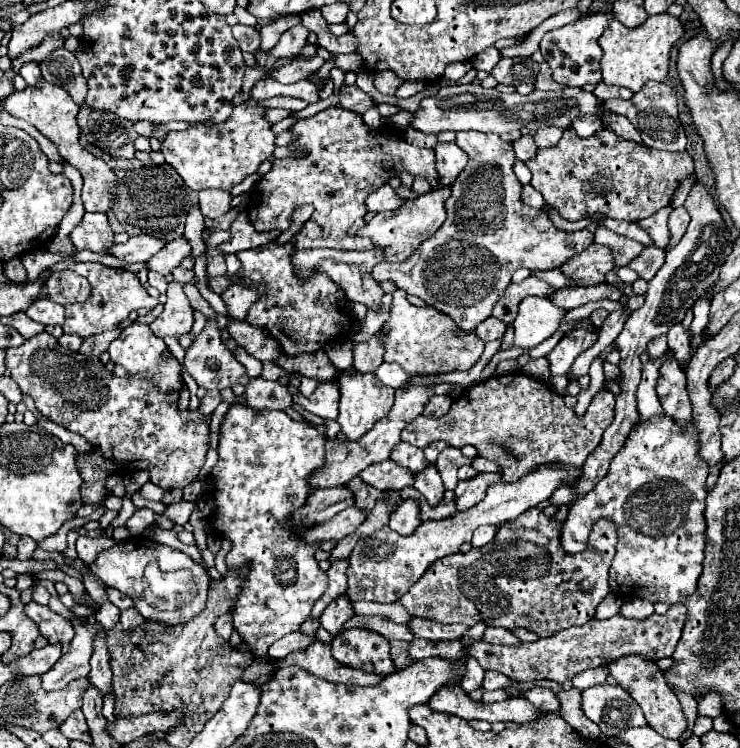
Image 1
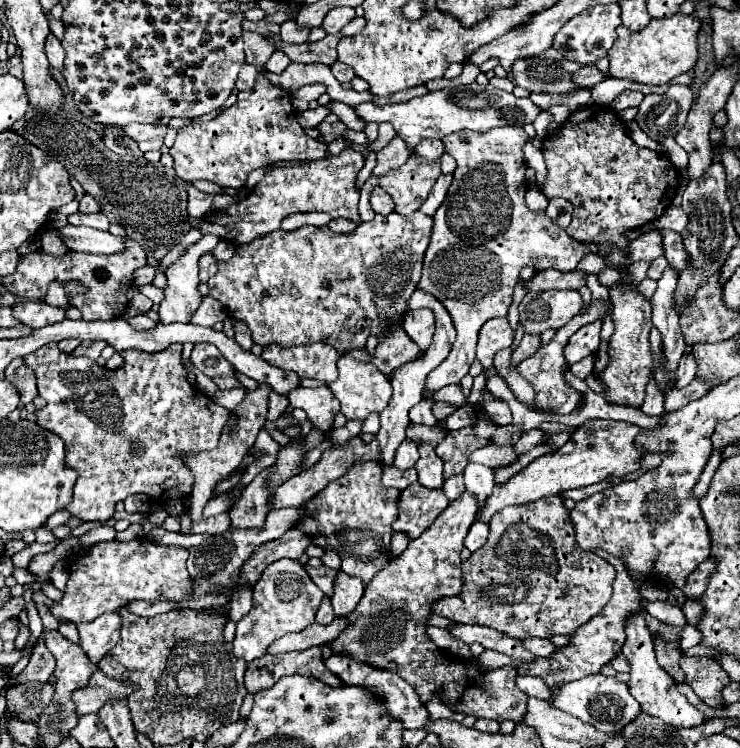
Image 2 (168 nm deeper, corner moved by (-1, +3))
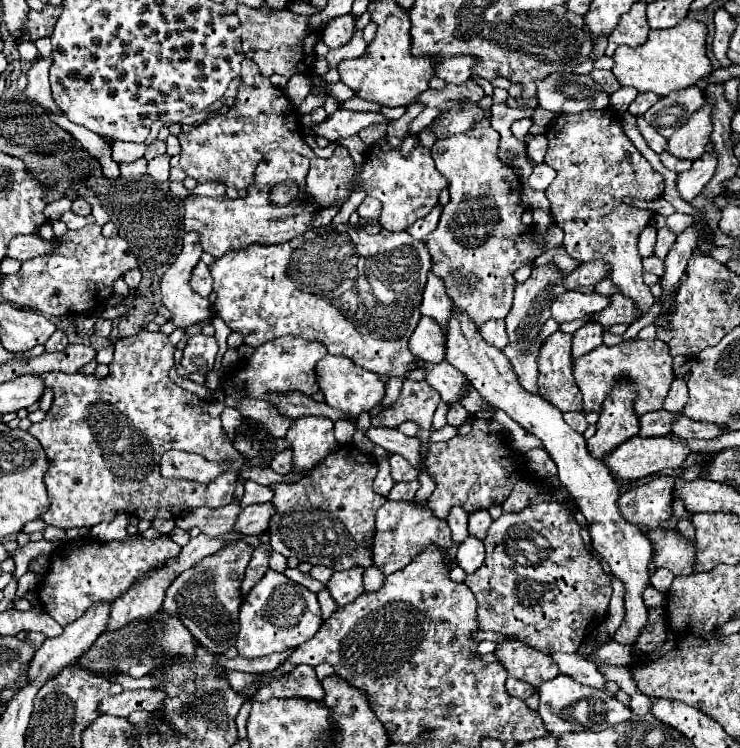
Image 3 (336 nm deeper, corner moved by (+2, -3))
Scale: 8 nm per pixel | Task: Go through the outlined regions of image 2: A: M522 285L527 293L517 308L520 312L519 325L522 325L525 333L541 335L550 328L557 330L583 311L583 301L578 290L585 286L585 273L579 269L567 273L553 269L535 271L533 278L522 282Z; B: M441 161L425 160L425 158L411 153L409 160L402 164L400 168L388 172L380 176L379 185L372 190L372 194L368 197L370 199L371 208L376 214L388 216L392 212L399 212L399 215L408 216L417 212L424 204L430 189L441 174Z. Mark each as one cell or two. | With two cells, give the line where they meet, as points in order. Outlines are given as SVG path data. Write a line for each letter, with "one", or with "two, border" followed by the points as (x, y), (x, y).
A: two, border (577, 291), (575, 289), (548, 289), (527, 292)
B: two, border (379, 184), (390, 196), (395, 210)

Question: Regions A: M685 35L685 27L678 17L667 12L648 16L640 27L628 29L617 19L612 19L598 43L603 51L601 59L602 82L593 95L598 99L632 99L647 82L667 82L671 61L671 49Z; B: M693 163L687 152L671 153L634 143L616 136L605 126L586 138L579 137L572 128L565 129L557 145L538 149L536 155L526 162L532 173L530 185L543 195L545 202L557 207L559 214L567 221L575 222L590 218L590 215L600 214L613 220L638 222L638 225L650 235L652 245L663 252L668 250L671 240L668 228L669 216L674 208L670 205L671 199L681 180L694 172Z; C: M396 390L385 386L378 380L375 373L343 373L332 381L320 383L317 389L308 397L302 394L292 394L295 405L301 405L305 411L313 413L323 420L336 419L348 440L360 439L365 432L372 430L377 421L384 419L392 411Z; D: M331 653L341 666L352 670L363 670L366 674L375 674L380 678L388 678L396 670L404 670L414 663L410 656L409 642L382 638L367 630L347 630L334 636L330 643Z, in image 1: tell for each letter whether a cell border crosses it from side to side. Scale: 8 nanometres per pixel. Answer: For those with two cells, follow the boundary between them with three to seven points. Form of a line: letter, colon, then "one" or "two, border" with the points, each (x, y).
A: two, border (601, 82), (624, 86), (633, 93)
B: two, border (669, 204), (653, 214), (638, 222)
C: two, border (336, 379), (338, 394), (338, 414), (336, 420)
D: two, border (390, 642), (389, 658), (396, 669)

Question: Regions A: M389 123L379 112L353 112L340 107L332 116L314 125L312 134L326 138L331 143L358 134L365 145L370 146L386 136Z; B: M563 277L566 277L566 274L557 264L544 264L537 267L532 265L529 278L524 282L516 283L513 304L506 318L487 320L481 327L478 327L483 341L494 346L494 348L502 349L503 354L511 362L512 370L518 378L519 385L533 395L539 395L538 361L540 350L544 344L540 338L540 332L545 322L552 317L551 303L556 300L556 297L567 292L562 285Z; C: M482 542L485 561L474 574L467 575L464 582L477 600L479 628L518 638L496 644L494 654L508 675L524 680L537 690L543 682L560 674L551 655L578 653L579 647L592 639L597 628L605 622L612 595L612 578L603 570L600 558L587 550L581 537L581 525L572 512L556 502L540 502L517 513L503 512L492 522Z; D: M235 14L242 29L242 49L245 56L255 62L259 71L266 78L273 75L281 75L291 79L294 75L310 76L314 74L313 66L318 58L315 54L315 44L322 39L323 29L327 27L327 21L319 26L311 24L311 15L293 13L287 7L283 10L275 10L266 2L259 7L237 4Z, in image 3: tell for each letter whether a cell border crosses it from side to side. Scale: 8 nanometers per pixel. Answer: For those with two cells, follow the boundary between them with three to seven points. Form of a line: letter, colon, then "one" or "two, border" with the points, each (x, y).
A: two, border (388, 124), (385, 121), (370, 123), (357, 133)
B: two, border (505, 319), (507, 341), (502, 349)
C: two, border (518, 640), (534, 647), (550, 655)
D: one

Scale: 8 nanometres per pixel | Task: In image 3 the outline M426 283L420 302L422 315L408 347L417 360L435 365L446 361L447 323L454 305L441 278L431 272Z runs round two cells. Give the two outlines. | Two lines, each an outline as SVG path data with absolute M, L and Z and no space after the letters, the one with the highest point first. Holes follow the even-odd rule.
M434 273L428 274L426 283L422 302L420 302L420 314L433 318L440 324L443 333L446 333L451 308L454 307L453 302L447 294L443 280Z
M421 315L408 347L417 360L435 365L446 361L446 343L446 333L443 333L440 324Z

